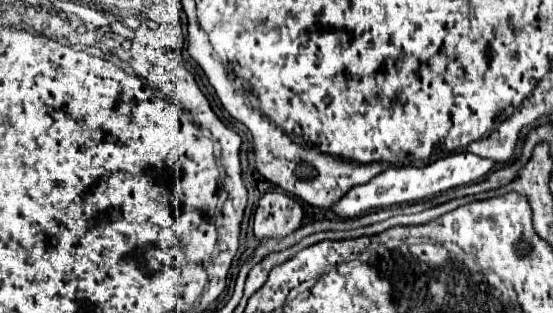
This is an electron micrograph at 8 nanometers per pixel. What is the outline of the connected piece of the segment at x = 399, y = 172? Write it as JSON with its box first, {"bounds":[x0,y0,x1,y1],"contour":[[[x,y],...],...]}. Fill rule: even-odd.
{"bounds":[329,152,495,218],"contour":[[[469,152],[445,156],[445,158],[429,164],[429,166],[423,166],[423,168],[413,168],[413,166],[403,166],[403,168],[399,166],[397,168],[397,166],[393,166],[393,168],[387,168],[377,178],[373,178],[371,182],[361,184],[361,186],[353,186],[353,190],[349,190],[349,194],[345,194],[345,198],[339,198],[333,206],[329,206],[329,210],[339,218],[355,218],[355,216],[367,214],[369,208],[379,210],[379,208],[391,208],[397,204],[419,202],[419,200],[435,196],[443,190],[473,184],[473,182],[481,180],[483,176],[487,176],[493,170],[493,166],[495,166],[493,160],[485,160],[485,158],[469,154]]]}

